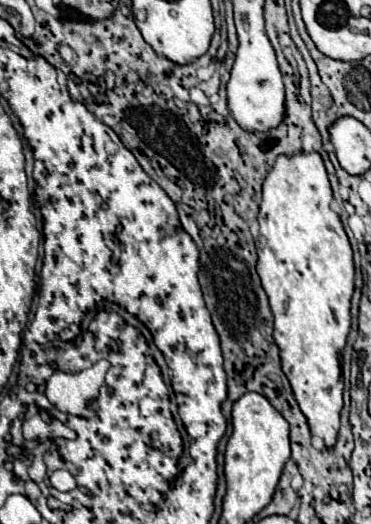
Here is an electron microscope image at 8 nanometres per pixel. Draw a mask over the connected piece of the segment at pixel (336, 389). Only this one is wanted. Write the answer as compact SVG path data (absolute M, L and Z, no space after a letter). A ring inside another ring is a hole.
M297 153L297 155L279 155L273 169L263 183L263 201L259 207L259 229L261 229L261 247L257 273L261 277L263 289L269 297L269 305L275 317L275 343L281 349L283 373L287 375L295 399L305 413L311 433L323 437L327 447L333 447L339 431L339 411L343 407L343 381L339 353L345 347L347 333L351 327L351 295L355 289L355 269L353 269L353 251L343 231L339 215L331 209L333 193L327 179L327 171L319 153Z

